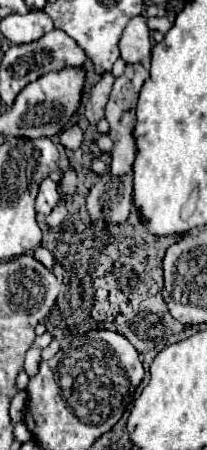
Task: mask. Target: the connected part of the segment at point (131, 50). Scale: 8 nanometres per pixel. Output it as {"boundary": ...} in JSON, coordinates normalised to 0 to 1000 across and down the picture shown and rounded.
{"boundary":[[[647,36],[589,84],[580,84],[580,124],[599,138],[686,138],[725,124],[734,93],[725,93],[725,62],[696,36]]]}

